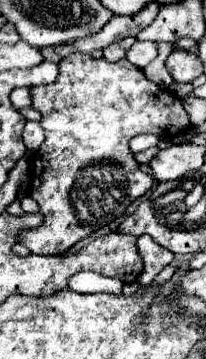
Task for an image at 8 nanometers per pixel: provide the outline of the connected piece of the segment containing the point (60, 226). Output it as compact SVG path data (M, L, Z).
M74 52L62 58L58 66L60 74L54 84L36 86L30 90L32 108L42 114L40 126L44 128L46 140L32 158L28 196L38 202L44 222L38 228L26 228L18 232L18 242L24 244L32 254L42 256L64 254L88 234L120 218L136 198L152 190L154 180L150 174L140 172L138 162L128 148L130 138L144 132L172 138L190 128L190 118L182 108L180 98L176 98L166 88L150 82L144 72L130 64L126 58L112 64L106 62L106 58L92 58L90 54Z

